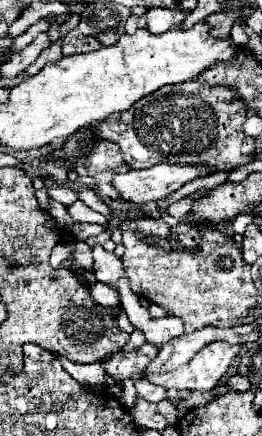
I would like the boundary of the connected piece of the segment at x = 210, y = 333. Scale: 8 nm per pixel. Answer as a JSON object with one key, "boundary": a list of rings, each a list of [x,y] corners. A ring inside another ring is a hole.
{"boundary":[[[202,327],[196,329],[192,333],[184,333],[172,341],[168,341],[158,357],[146,367],[146,373],[160,373],[160,371],[172,371],[180,365],[184,365],[186,361],[190,361],[190,357],[194,357],[204,345],[212,343],[212,341],[226,341],[230,345],[238,343],[238,327]]]}

